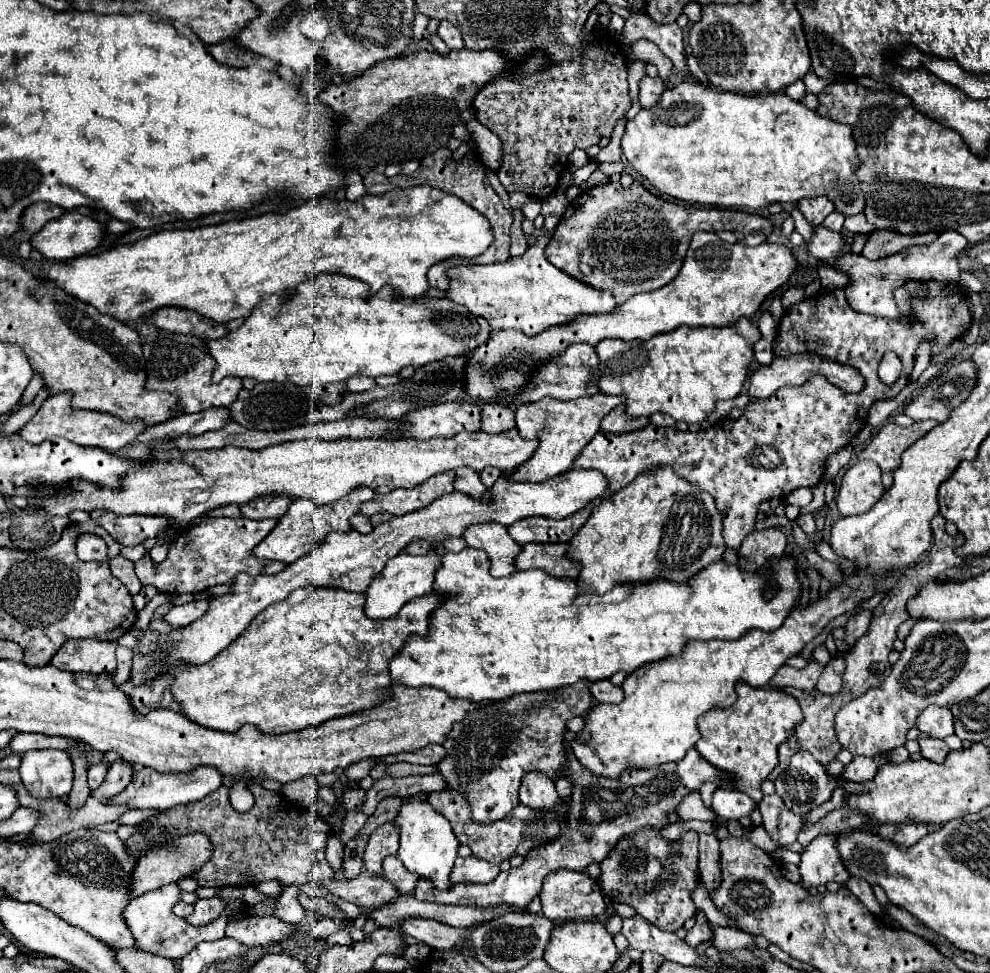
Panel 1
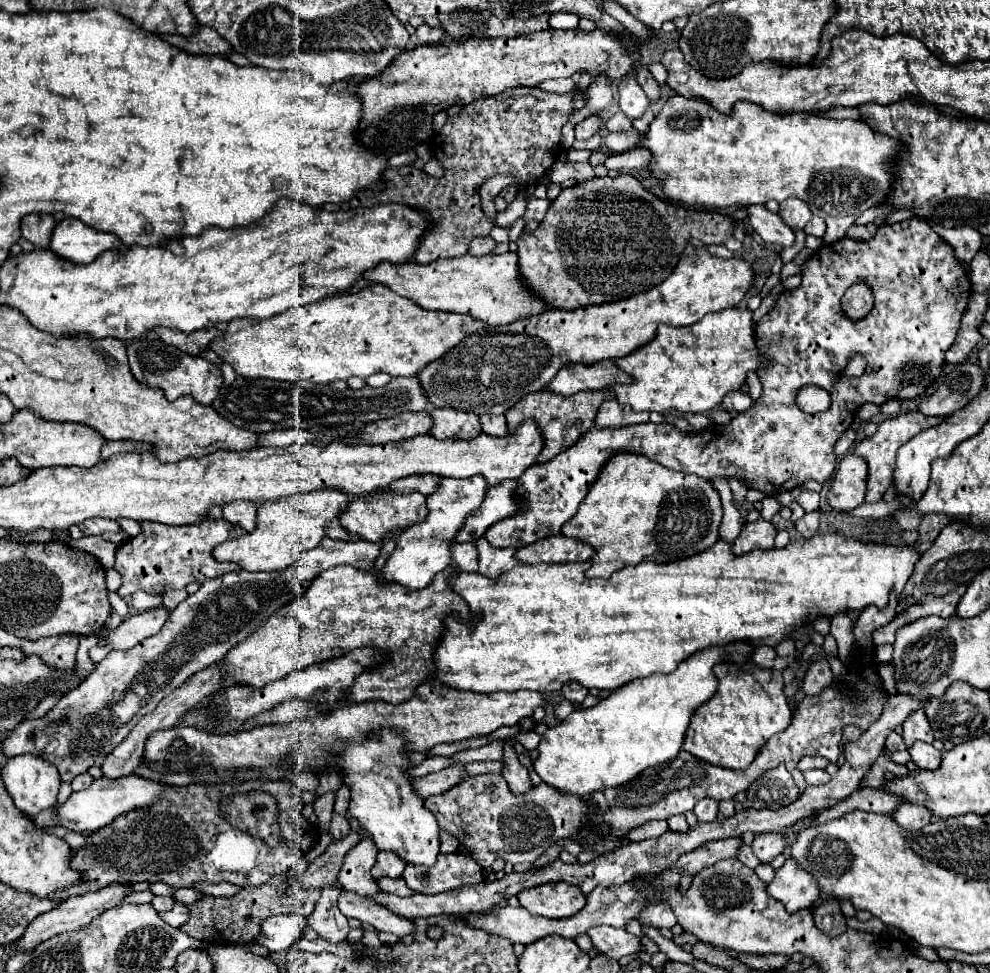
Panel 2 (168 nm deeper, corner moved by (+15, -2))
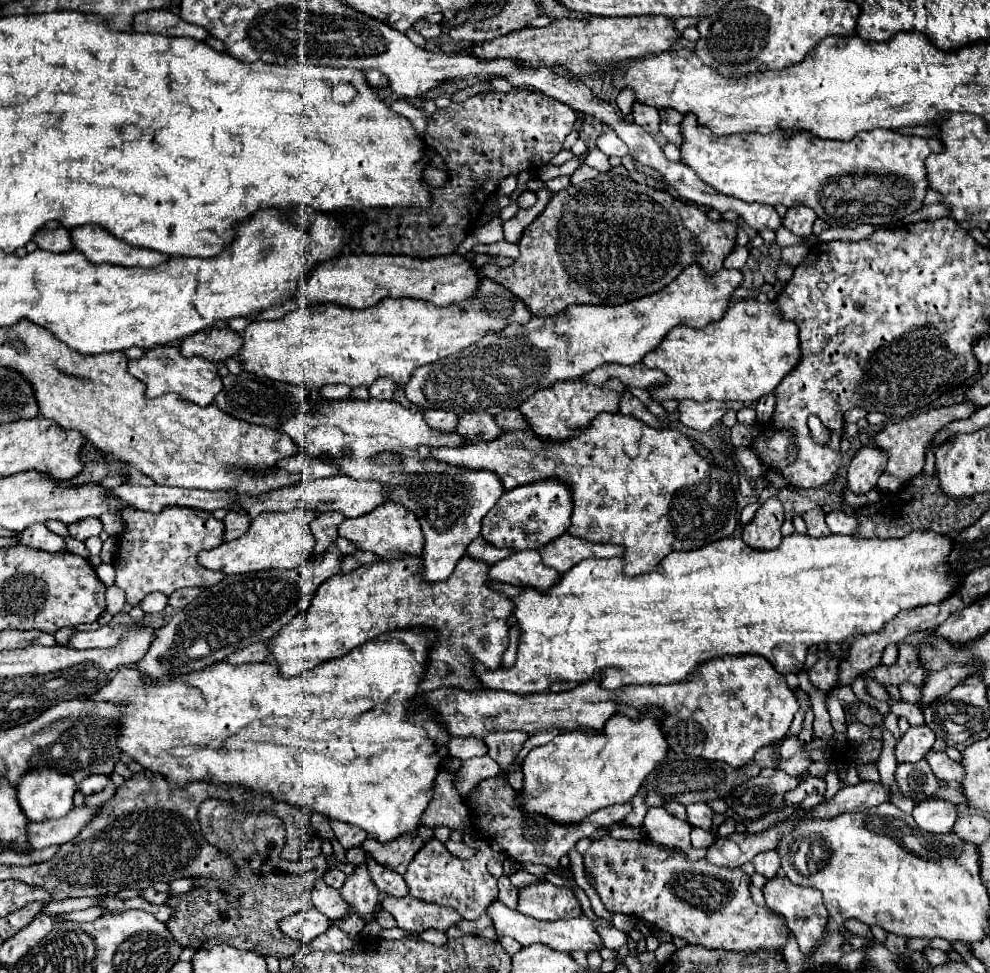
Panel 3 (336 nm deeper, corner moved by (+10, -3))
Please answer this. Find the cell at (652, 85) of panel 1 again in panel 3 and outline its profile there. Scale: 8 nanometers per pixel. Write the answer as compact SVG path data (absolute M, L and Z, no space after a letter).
M634 103L632 121L636 125L640 125L644 131L648 131L650 135L658 135L660 115L658 115L658 111L654 107L648 107L648 105L642 105L642 103Z

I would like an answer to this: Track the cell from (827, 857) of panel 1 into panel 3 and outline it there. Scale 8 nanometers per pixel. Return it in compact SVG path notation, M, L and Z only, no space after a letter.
M774 877L764 885L764 899L770 911L782 915L786 919L788 929L794 933L800 951L810 955L812 949L818 945L824 929L826 929L826 921L828 921L828 911L822 903L822 893L818 889L810 889L810 887L800 887L790 883L786 877Z

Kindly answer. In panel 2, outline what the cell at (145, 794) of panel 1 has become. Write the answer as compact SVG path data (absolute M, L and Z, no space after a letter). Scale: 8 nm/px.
M129 774L127 778L119 778L119 780L99 778L87 790L73 792L63 806L55 808L59 814L59 826L79 830L79 832L95 832L107 826L109 822L113 822L113 818L117 818L119 814L137 810L141 806L151 806L153 802L157 802L157 794L161 794L163 788L165 786L161 786L161 782L153 782L137 774Z

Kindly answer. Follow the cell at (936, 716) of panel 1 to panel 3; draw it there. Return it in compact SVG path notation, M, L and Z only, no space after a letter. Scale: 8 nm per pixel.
M910 727L896 745L898 763L914 763L924 759L926 751L932 749L936 737L930 727Z

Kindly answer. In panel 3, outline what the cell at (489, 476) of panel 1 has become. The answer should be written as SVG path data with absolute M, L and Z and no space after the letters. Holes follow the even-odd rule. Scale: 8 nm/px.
M348 397L342 401L330 401L326 405L314 405L310 413L298 413L294 417L282 419L280 431L290 435L306 455L318 457L324 463L338 467L340 473L344 473L356 481L366 479L366 481L378 481L378 483L386 485L390 489L388 501L396 501L402 507L414 511L414 515L418 517L420 525L422 525L422 533L424 533L422 575L430 583L444 581L450 577L456 563L466 553L466 547L480 535L482 519L506 491L502 487L502 481L498 479L498 475L494 475L490 471L466 471L464 467L450 467L448 463L438 463L434 457L422 459L418 455L420 445L430 445L430 447L458 447L460 445L462 447L464 441L456 431L442 433L442 431L428 427L428 423L424 423L424 415L420 409L412 409L412 407L406 409L396 401L380 401L380 399L372 399L372 397L366 401L360 401L360 399ZM382 453L390 453L398 459L384 461Z

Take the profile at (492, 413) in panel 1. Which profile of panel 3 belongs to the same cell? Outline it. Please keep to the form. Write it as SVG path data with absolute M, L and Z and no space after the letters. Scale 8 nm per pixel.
M506 409L502 413L496 415L496 423L504 429L504 431L524 431L530 429L530 423L524 419L524 415L518 409Z

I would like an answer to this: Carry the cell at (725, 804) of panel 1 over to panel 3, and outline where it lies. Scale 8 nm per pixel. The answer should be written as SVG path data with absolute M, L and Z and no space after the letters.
M692 803L686 807L686 819L692 827L700 827L710 831L712 827L712 809L706 803Z

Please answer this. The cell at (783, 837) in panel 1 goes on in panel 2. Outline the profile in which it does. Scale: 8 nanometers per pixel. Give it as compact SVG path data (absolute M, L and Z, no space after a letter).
M761 832L753 838L753 852L761 862L771 862L777 854L785 850L785 834L779 832Z

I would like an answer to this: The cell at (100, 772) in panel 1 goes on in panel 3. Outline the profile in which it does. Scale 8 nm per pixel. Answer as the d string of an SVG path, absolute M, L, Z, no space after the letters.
M88 775L80 785L78 789L84 793L84 795L94 795L94 793L100 793L108 783L108 777L106 775Z

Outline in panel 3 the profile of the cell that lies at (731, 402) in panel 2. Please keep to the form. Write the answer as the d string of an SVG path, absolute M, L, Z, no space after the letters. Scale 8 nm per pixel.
M688 399L678 403L678 419L690 429L706 431L714 427L726 409L742 409L742 403L690 403Z

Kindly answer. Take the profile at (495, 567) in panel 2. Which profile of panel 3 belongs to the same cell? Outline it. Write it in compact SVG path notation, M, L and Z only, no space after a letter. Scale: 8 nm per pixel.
M518 551L508 559L498 561L490 567L490 579L506 581L522 587L532 587L540 593L546 593L560 581L560 575L546 567L538 551Z

